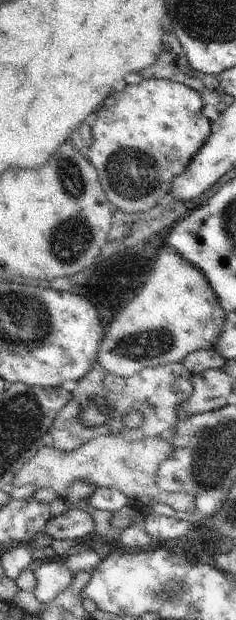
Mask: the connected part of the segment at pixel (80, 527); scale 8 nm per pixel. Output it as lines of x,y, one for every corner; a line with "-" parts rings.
74,508
67,513
52,516
43,534
57,540
83,541
87,536
93,534
92,525
95,524
89,511

